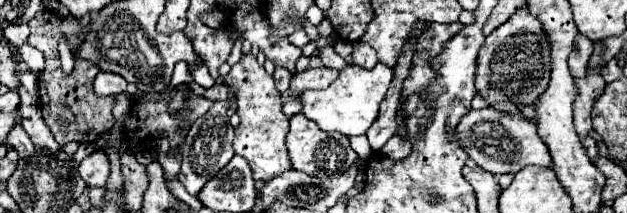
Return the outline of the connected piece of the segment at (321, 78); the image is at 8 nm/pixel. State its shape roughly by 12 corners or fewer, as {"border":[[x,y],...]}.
{"border":[[306,69],[290,79],[288,91],[296,99],[308,89],[324,89],[338,71]]}

